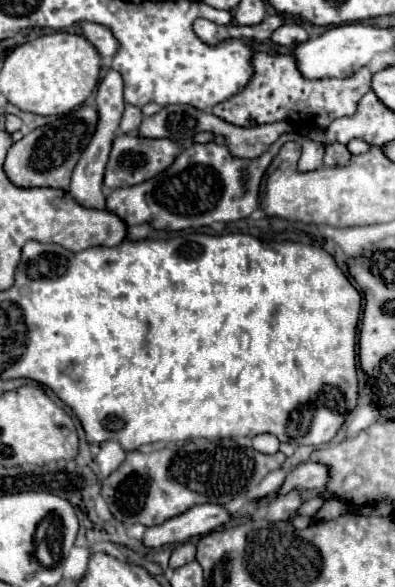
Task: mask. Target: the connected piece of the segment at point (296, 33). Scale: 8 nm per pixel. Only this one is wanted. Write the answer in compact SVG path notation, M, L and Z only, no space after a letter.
M285 24L285 26L277 28L277 32L273 32L273 36L271 36L271 40L279 46L293 46L293 44L305 42L307 38L309 36L301 24Z

